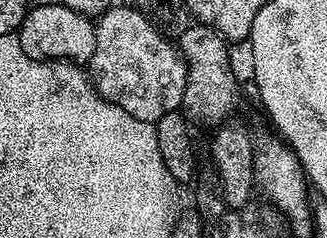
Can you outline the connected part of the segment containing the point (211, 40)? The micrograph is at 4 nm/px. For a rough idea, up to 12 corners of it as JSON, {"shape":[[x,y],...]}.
{"shape":[[192,23],[178,39],[188,67],[183,112],[211,127],[240,101],[229,42]]}

